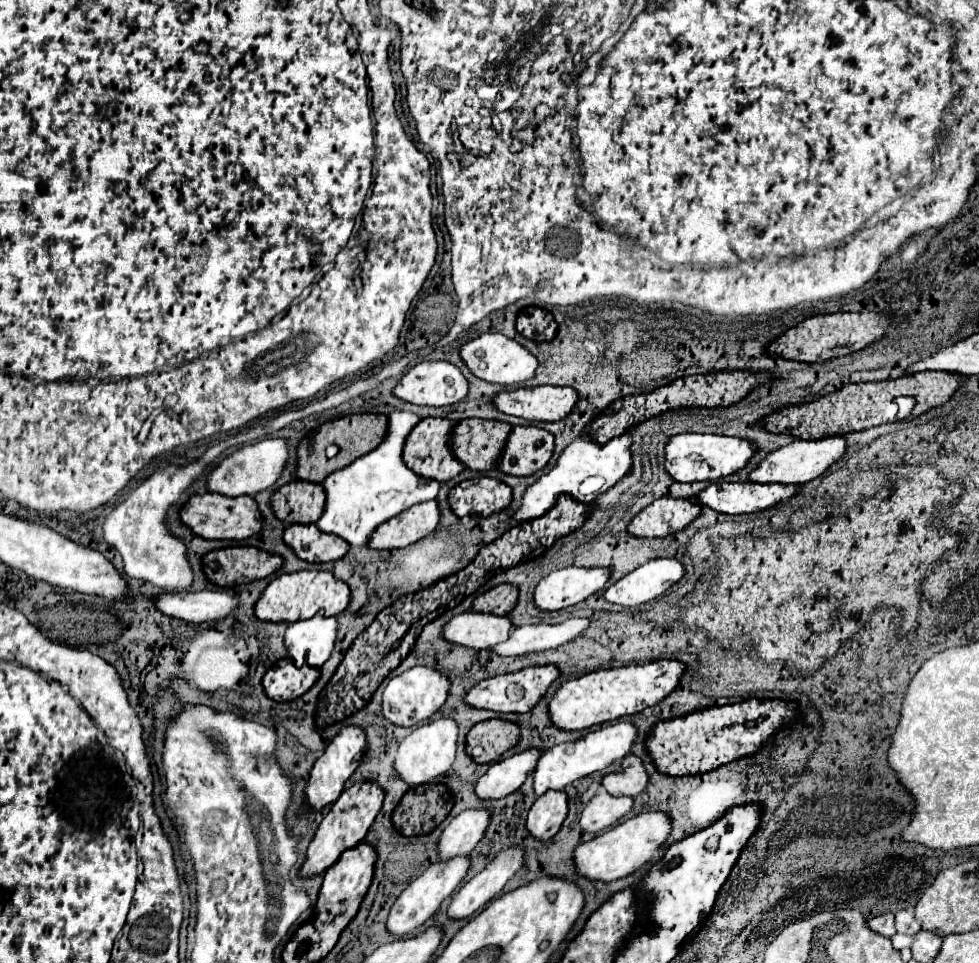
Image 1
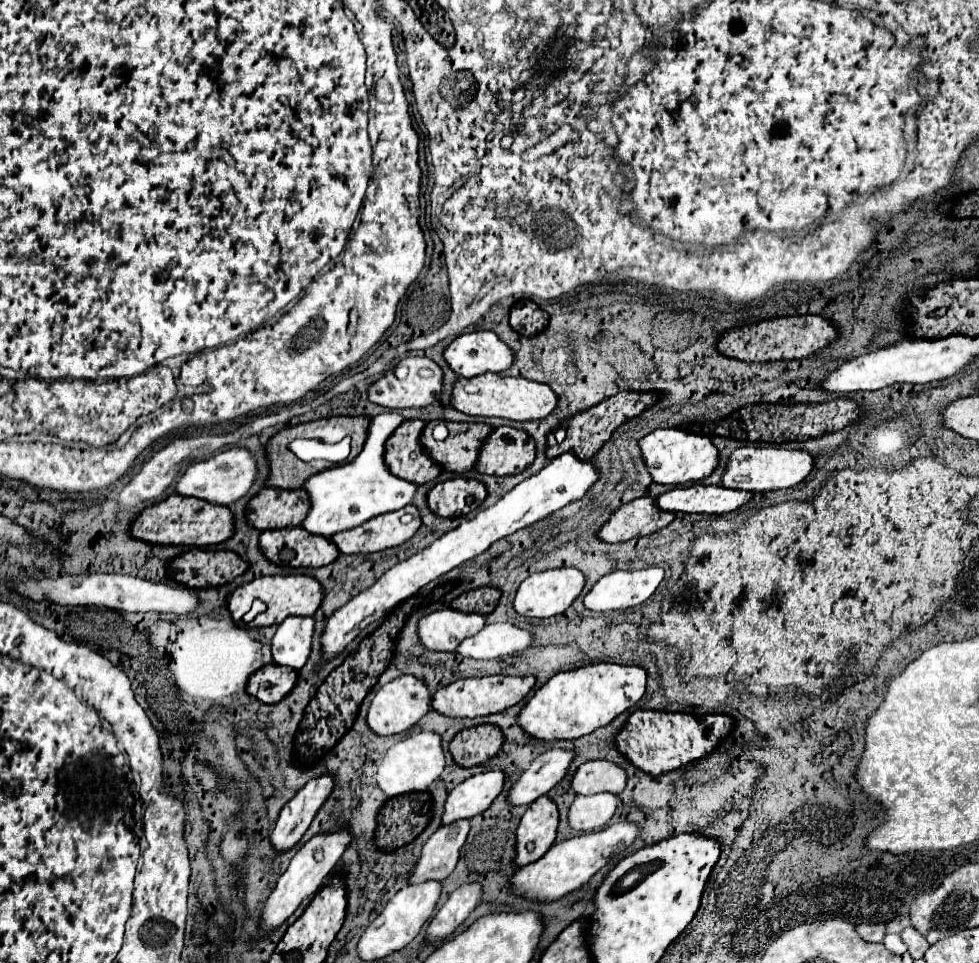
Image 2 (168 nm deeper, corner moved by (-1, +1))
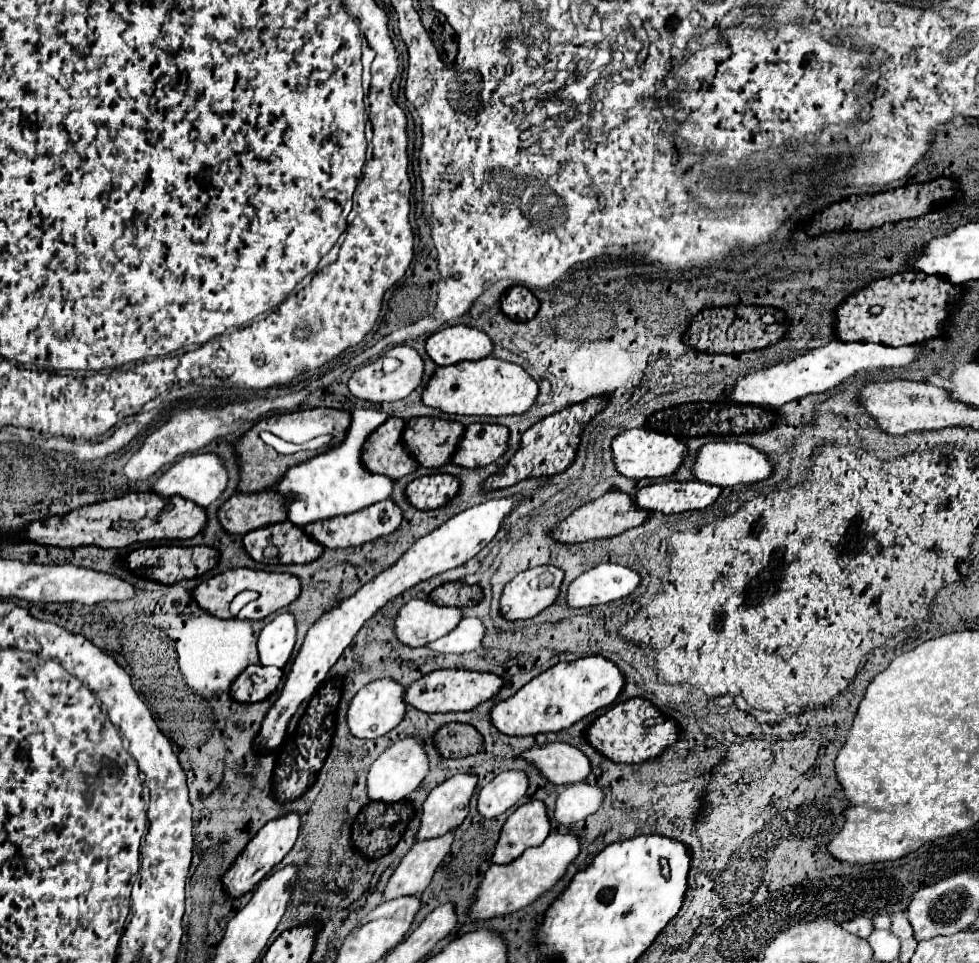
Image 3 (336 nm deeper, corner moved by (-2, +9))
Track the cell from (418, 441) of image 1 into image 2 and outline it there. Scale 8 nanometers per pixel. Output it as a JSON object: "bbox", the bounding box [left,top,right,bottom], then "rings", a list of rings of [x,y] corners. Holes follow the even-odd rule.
{"bbox":[385,419,443,485],"rings":[[[421,419],[403,421],[385,445],[385,463],[391,473],[417,485],[429,483],[443,473],[443,467],[427,457],[421,445],[425,425]]]}

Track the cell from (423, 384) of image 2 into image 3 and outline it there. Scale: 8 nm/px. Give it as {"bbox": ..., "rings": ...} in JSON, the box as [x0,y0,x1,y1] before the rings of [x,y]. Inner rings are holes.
{"bbox":[348,345,424,403],"rings":[[[396,345],[396,347],[388,349],[386,355],[388,355],[388,357],[398,357],[398,359],[402,361],[402,365],[400,365],[396,371],[392,371],[392,373],[384,373],[384,371],[382,371],[382,359],[376,359],[374,363],[364,365],[362,369],[354,371],[352,377],[350,377],[350,381],[348,381],[348,389],[350,389],[350,393],[352,393],[354,397],[364,399],[364,401],[372,401],[372,403],[398,401],[398,399],[408,397],[408,395],[420,385],[424,363],[422,363],[420,355],[418,355],[412,347],[408,347],[408,345]]]}

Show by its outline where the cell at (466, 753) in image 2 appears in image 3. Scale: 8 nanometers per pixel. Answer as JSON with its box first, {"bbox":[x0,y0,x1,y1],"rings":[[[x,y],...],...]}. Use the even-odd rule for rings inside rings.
{"bbox":[434,723,482,759],"rings":[[[450,723],[434,733],[434,747],[444,759],[468,757],[482,749],[482,735],[466,723]]]}

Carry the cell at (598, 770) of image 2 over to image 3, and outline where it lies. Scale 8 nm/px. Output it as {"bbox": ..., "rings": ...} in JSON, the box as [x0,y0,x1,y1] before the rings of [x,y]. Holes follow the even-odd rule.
{"bbox":[520,741,590,785],"rings":[[[560,741],[534,745],[528,751],[520,753],[520,759],[538,769],[540,775],[552,785],[586,781],[590,773],[590,763],[586,755],[580,749]]]}

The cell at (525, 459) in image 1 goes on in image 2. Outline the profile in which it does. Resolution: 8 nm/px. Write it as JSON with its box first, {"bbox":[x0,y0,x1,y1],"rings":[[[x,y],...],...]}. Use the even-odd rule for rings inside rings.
{"bbox":[477,427,535,475],"rings":[[[497,427],[477,459],[477,471],[487,475],[517,475],[535,461],[535,439],[523,429]]]}

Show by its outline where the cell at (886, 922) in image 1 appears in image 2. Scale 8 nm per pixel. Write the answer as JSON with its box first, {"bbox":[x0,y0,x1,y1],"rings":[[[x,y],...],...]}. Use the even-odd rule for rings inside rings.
{"bbox":[857,923,885,943],"rings":[[[861,923],[857,925],[857,933],[871,943],[881,943],[885,937],[885,925],[883,923]]]}

